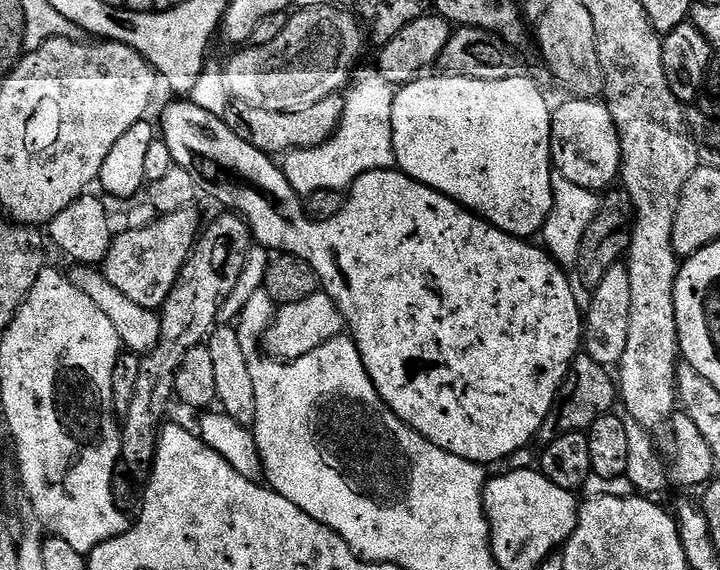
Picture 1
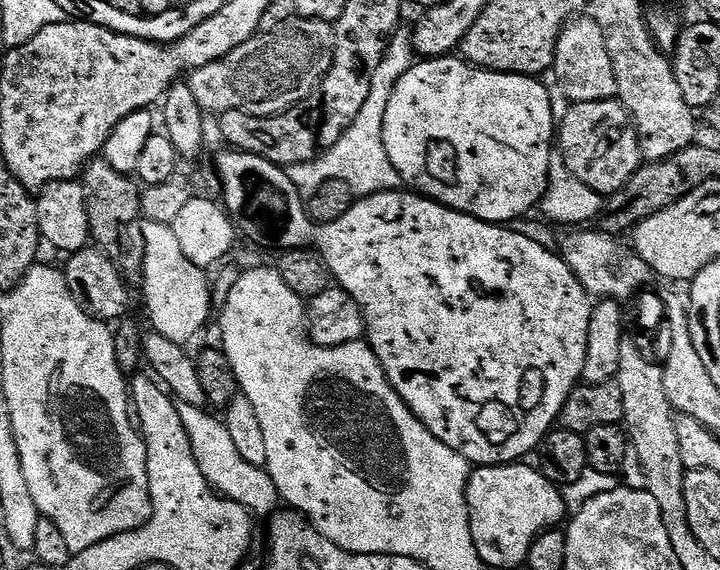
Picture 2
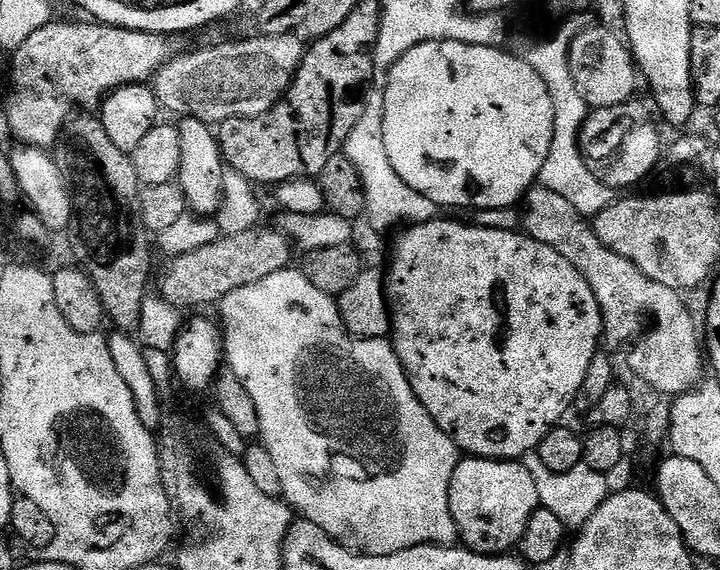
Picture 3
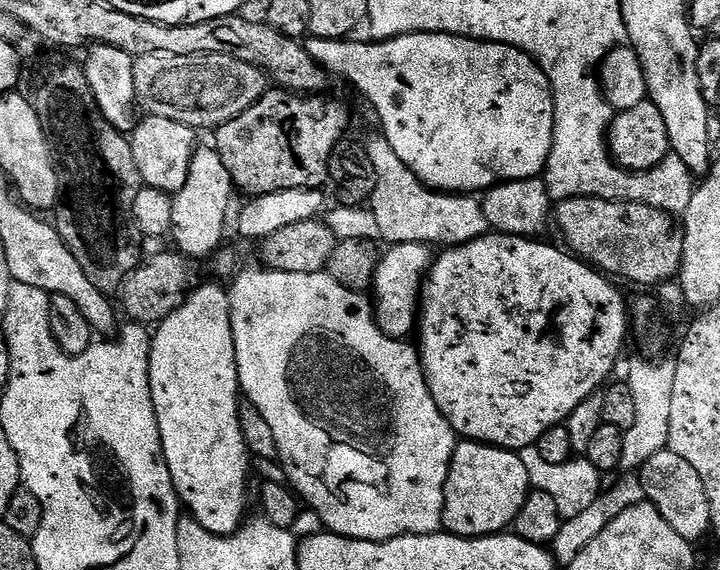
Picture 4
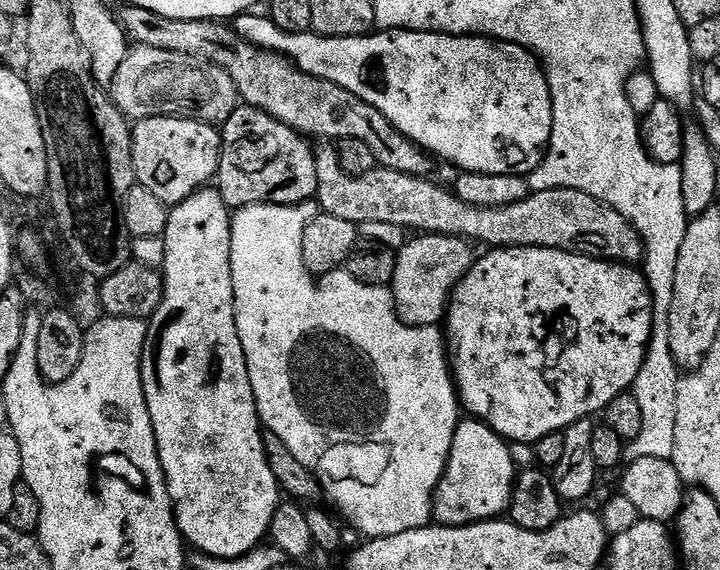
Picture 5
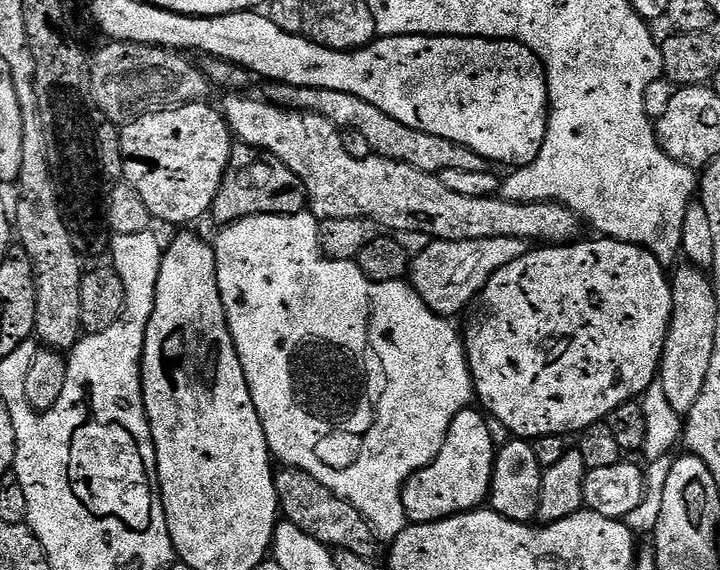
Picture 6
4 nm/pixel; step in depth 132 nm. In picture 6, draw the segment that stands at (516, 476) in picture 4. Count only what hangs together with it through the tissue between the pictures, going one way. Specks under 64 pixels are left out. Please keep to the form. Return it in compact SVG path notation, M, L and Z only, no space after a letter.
M476 406L463 408L458 418L450 422L450 430L446 434L446 442L442 442L442 450L438 450L438 458L404 483L402 504L409 525L433 524L461 512L477 511L492 491L497 451L498 447L491 441L487 415Z

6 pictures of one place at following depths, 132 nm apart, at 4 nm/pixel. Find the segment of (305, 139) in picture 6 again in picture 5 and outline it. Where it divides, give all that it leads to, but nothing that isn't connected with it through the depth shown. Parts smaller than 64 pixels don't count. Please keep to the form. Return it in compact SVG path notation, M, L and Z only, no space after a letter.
M322 146L316 148L316 165L318 166L318 190L315 199L318 201L319 207L322 209L323 215L333 216L334 218L342 218L345 222L354 222L358 226L364 224L389 224L392 228L417 228L415 231L420 234L435 234L437 236L458 236L469 242L475 242L477 245L488 244L489 249L493 248L553 248L554 250L562 250L563 252L573 252L579 256L589 256L595 260L614 260L621 264L639 265L644 258L644 239L640 236L638 230L634 230L634 226L626 218L622 218L622 214L618 214L612 208L607 208L605 204L600 204L598 198L590 198L590 194L582 194L582 190L570 190L563 188L562 190L542 190L541 192L532 192L524 200L514 202L510 206L502 206L501 208L479 208L478 206L470 206L466 202L462 202L462 198L458 198L455 191L439 188L435 184L435 179L425 178L423 176L411 176L410 174L402 174L398 170L390 170L389 168L376 167L370 174L365 176L351 176L346 174L346 170L342 170L340 159L336 156L336 148L332 146Z

